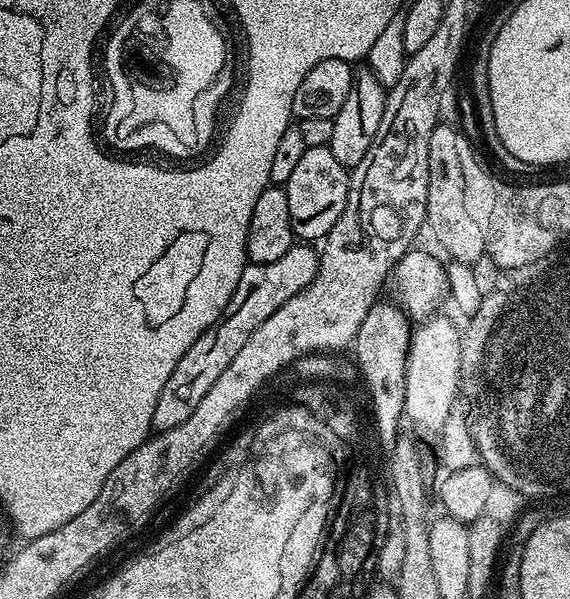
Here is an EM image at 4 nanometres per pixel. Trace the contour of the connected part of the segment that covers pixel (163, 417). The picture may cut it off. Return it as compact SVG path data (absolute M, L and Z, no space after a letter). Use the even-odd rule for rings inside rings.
M294 245L286 253L282 253L278 261L249 262L243 268L245 271L239 272L234 293L226 309L221 313L219 321L210 330L204 331L202 337L194 341L194 345L190 345L182 361L178 361L174 373L170 373L170 381L162 385L162 393L154 405L153 428L169 431L172 427L182 425L190 417L190 413L198 409L210 385L214 385L214 381L222 377L222 369L226 369L226 365L234 361L238 349L242 349L242 345L250 341L250 333L254 333L254 329L258 329L258 325L262 325L262 321L266 321L270 313L286 305L290 297L302 293L310 286L316 276L318 255L315 250L312 252L308 247L311 246Z

